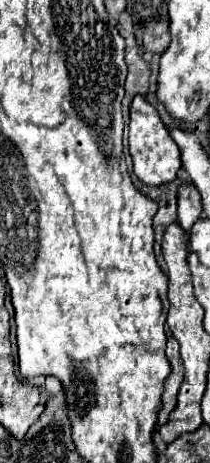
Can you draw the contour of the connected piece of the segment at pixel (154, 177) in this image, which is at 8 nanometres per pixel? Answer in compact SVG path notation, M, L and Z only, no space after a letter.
M136 95L132 99L128 129L130 129L128 151L132 157L136 177L146 185L162 185L162 183L176 179L176 173L182 167L180 165L180 149L174 143L174 139L170 137L170 133L166 131L166 125L162 123L158 111L140 95Z

